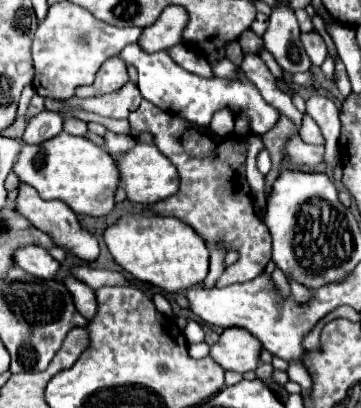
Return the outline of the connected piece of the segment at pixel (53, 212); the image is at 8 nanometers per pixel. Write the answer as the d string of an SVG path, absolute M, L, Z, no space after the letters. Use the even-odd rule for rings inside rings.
M20 184L20 194L18 194L18 200L16 200L16 210L20 214L24 214L38 230L46 232L48 236L52 236L52 242L60 248L64 248L66 252L74 254L76 258L84 260L84 262L94 262L100 254L100 248L98 248L98 240L80 226L76 214L60 200L54 200L54 202L46 202L38 196L38 192L28 186L28 184Z

